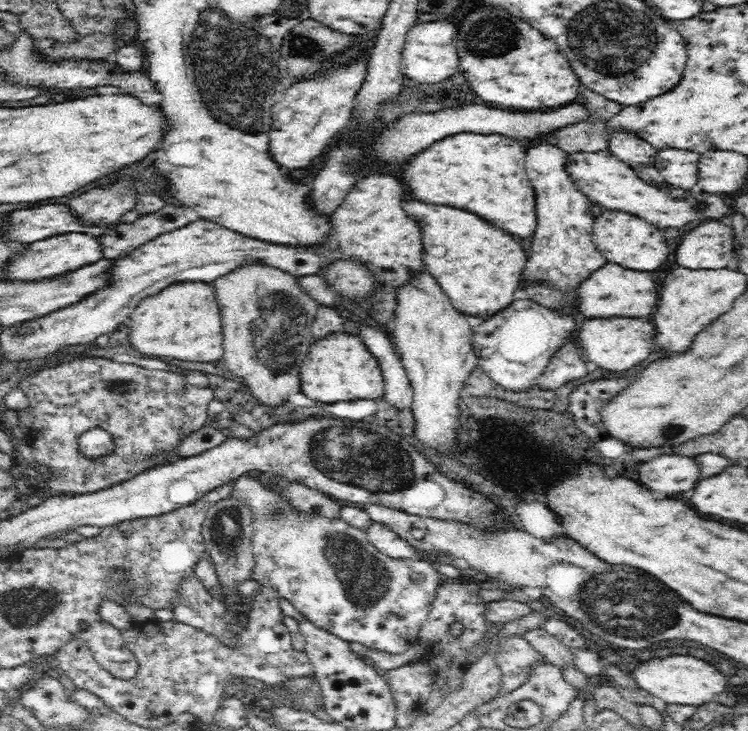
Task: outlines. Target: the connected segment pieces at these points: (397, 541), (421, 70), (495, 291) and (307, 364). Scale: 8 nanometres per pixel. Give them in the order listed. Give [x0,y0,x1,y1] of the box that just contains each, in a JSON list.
[[365,522,418,558],[400,19,459,83],[400,200,528,316],[300,334,382,400]]

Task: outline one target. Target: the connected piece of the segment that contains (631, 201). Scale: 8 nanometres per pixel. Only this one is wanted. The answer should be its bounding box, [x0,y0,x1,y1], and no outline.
[564,150,730,226]

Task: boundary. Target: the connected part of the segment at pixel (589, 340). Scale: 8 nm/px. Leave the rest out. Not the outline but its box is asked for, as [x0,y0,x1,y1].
[576,318,654,372]

